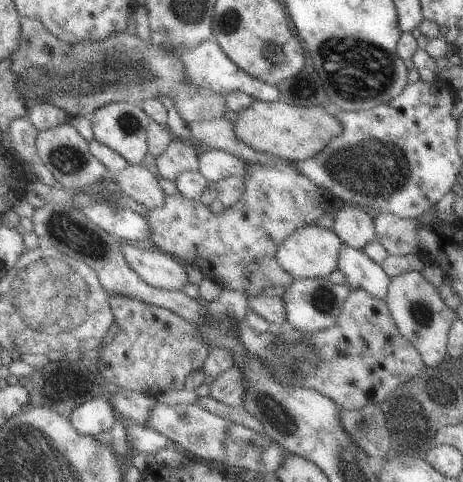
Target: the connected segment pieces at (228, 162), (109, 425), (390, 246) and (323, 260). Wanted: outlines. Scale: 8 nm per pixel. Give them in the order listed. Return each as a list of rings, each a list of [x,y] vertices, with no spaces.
[[[212,149],[199,156],[198,171],[208,183],[216,184],[219,180],[230,175],[244,177],[245,166],[246,163],[236,155]]]
[[[109,398],[86,401],[69,416],[72,426],[81,435],[95,437],[114,428],[116,416]]]
[[[382,212],[374,222],[375,239],[384,246],[389,256],[418,254],[417,218],[403,219],[397,214]]]
[[[308,225],[296,229],[278,245],[276,258],[280,266],[291,274],[294,280],[329,278],[330,274],[337,269],[339,254],[343,246],[342,239],[333,230]]]

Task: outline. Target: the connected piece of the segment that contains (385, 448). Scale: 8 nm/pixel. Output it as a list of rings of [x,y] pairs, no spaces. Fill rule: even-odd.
[[[377,405],[365,406],[362,410],[341,410],[344,428],[356,444],[369,456],[390,456],[391,440],[382,411]]]

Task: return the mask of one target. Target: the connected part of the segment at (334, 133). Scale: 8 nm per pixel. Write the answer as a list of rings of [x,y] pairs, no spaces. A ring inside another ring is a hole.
[[[257,100],[238,114],[234,121],[235,133],[244,144],[258,152],[276,155],[293,162],[314,158],[343,131],[343,124],[334,116],[334,112],[322,106],[302,108],[278,101]]]

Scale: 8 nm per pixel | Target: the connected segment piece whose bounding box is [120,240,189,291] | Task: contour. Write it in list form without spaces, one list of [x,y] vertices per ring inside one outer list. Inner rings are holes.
[[[120,240],[123,255],[136,274],[151,287],[181,291],[188,284],[183,262],[154,246]]]

